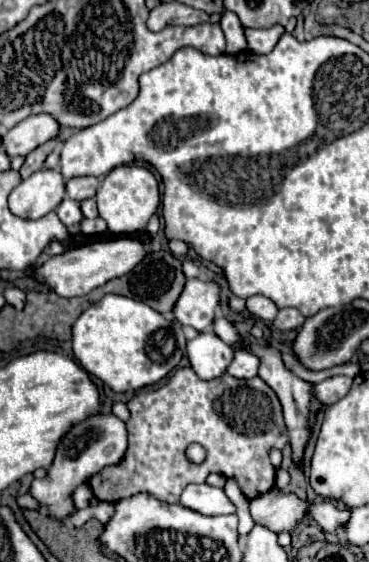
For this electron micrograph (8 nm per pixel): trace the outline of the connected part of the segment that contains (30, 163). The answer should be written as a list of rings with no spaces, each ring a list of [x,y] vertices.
[[[47,141],[47,143],[39,145],[35,151],[31,151],[31,153],[25,157],[25,163],[23,163],[21,171],[19,171],[19,173],[21,173],[21,177],[23,177],[23,179],[27,179],[31,173],[35,173],[35,171],[43,169],[43,163],[45,163],[47,155],[53,151],[53,147],[55,147],[55,141]]]

